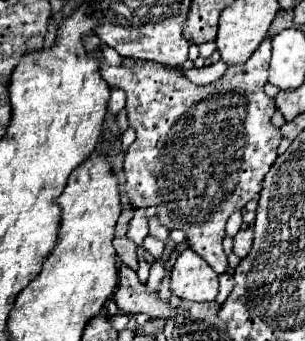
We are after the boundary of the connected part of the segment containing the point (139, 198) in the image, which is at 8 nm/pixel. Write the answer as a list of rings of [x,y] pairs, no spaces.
[[[265,38],[245,64],[227,68],[227,72],[209,86],[197,86],[189,82],[179,68],[167,68],[155,62],[125,66],[125,58],[121,58],[113,48],[103,48],[101,76],[109,86],[125,90],[127,120],[137,134],[123,162],[129,206],[157,206],[159,222],[169,230],[183,230],[189,248],[197,252],[217,274],[227,272],[227,256],[221,246],[227,218],[235,210],[241,212],[245,204],[259,194],[263,176],[275,162],[277,146],[283,138],[281,130],[271,124],[271,116],[275,112],[273,98],[263,92],[263,86],[267,82],[269,56],[271,38]]]

